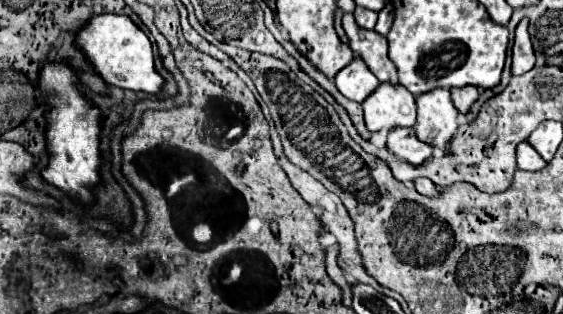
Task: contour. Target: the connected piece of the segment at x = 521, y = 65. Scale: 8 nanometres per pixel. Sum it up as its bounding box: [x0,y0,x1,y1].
[512,20,534,76]

